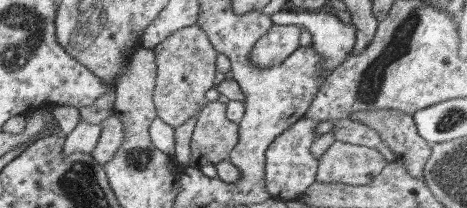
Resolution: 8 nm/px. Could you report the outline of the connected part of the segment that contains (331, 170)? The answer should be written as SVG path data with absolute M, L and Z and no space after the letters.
M336 141L319 158L316 182L362 186L373 182L387 164L375 149Z

